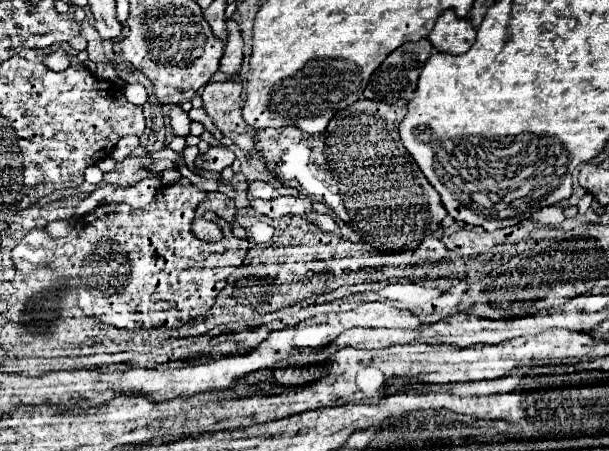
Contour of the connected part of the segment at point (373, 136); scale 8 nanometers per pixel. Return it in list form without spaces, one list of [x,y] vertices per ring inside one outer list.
[[[360,98],[342,112],[334,114],[326,126],[326,132],[322,134],[312,136],[294,126],[260,130],[256,150],[264,160],[268,172],[272,172],[278,182],[296,188],[312,202],[316,200],[326,204],[326,208],[332,210],[340,220],[344,220],[348,226],[354,226],[352,230],[362,238],[362,242],[372,244],[378,252],[414,250],[426,236],[434,234],[440,228],[442,220],[446,218],[446,210],[442,206],[440,194],[430,186],[422,170],[414,164],[412,156],[400,142],[398,124],[406,116],[406,106],[408,102],[404,100],[396,104],[384,104]]]

